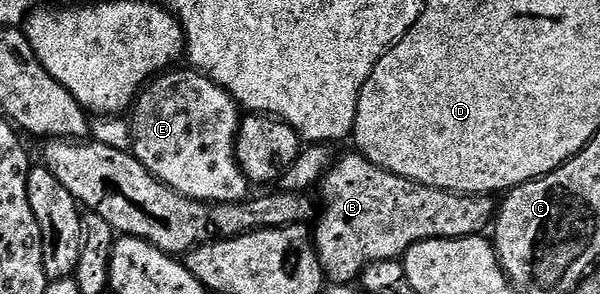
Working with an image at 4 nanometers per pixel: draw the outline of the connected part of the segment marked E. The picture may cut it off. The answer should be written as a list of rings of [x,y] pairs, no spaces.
[[[169,70],[153,79],[136,97],[134,107],[130,112],[130,148],[136,157],[168,188],[181,192],[183,196],[188,196],[192,200],[204,200],[207,204],[221,204],[222,202],[238,202],[239,200],[249,199],[250,182],[244,177],[243,170],[236,161],[236,135],[240,129],[242,119],[242,109],[233,96],[222,86],[218,86],[211,78],[205,76],[203,72],[187,70],[188,72],[176,72],[180,70]]]

